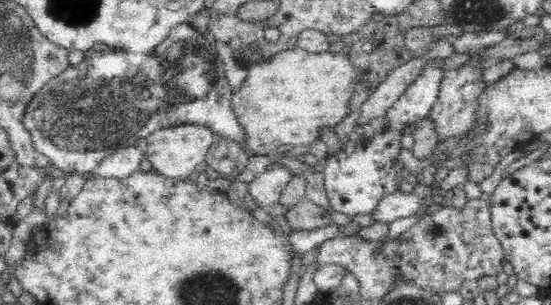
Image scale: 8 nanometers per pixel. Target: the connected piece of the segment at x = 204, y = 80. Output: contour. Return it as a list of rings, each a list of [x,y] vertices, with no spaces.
[[[188,22],[179,23],[170,33],[170,36],[164,40],[164,43],[155,47],[150,53],[136,54],[130,51],[100,51],[100,47],[96,45],[94,49],[89,49],[86,57],[78,65],[69,65],[66,71],[63,71],[58,77],[51,79],[46,85],[38,91],[33,97],[32,101],[28,103],[24,117],[22,117],[22,126],[26,128],[26,132],[32,138],[34,150],[40,155],[44,155],[49,160],[50,167],[54,168],[56,172],[62,171],[65,175],[68,173],[85,173],[92,176],[93,172],[98,169],[98,165],[102,165],[104,159],[108,159],[108,155],[116,155],[118,151],[126,147],[133,147],[138,139],[147,138],[154,131],[167,127],[174,127],[178,124],[196,124],[209,127],[221,140],[232,141],[240,144],[246,150],[247,137],[246,131],[243,130],[242,124],[238,121],[237,115],[232,105],[232,96],[234,90],[230,83],[226,80],[224,62],[218,57],[216,51],[215,41],[209,36],[204,36]]]

